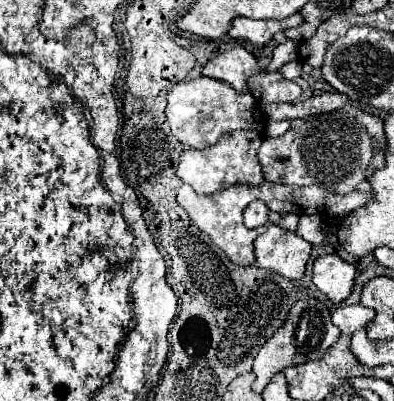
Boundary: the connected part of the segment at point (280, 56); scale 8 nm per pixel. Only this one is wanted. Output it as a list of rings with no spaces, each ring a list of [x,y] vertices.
[[[288,39],[283,44],[276,46],[273,50],[272,59],[267,71],[279,71],[283,64],[296,60],[298,58],[298,46],[299,42],[291,39]]]

